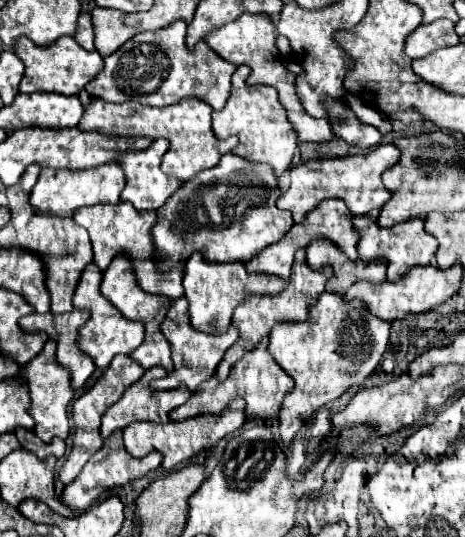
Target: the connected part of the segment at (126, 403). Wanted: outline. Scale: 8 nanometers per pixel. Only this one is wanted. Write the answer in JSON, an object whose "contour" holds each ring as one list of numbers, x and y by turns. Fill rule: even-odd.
{"contour":[[149,368,141,382,135,382,133,386,129,386,129,390,125,390,123,398,119,402,115,402,105,414,103,414,103,420,101,420,101,436,103,438,109,438,109,434,113,434,117,428,127,428,129,424,133,422,159,422,159,424,165,424,169,422,169,412,181,404,185,404,189,398,191,398,191,392,185,388,185,386,179,386,179,388,173,388,173,390,151,390,149,388,149,382,155,380,155,378,163,378,167,376,167,372,163,368]]}

